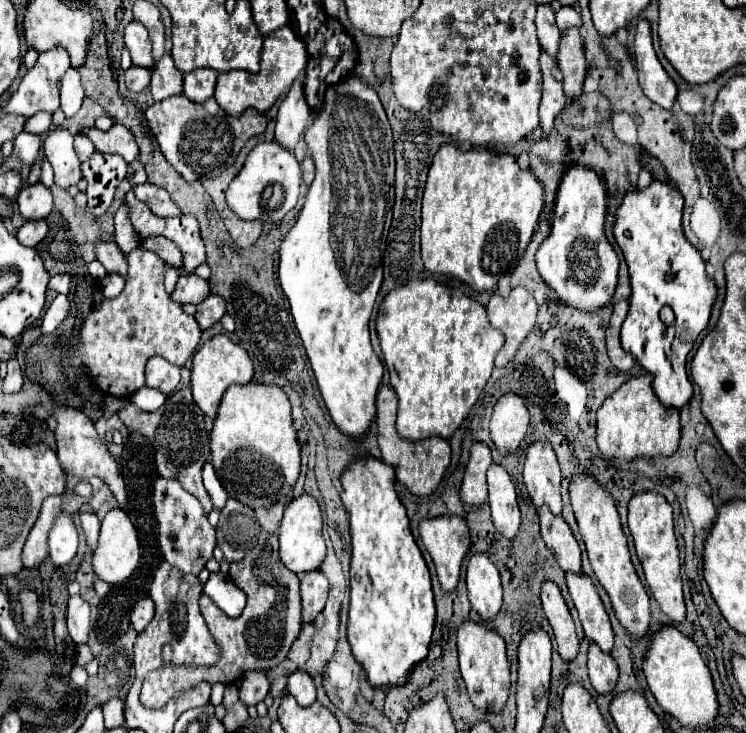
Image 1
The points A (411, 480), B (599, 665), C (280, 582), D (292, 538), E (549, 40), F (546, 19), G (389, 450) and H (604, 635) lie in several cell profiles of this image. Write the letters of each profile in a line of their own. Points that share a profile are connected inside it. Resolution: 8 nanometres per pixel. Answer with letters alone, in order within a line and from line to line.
A G
B
C
D
E F
H

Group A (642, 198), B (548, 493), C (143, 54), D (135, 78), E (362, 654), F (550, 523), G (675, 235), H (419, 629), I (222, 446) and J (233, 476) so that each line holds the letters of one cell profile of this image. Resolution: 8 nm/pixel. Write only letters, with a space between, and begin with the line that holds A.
A G
B
C
D
E H
F
I J

